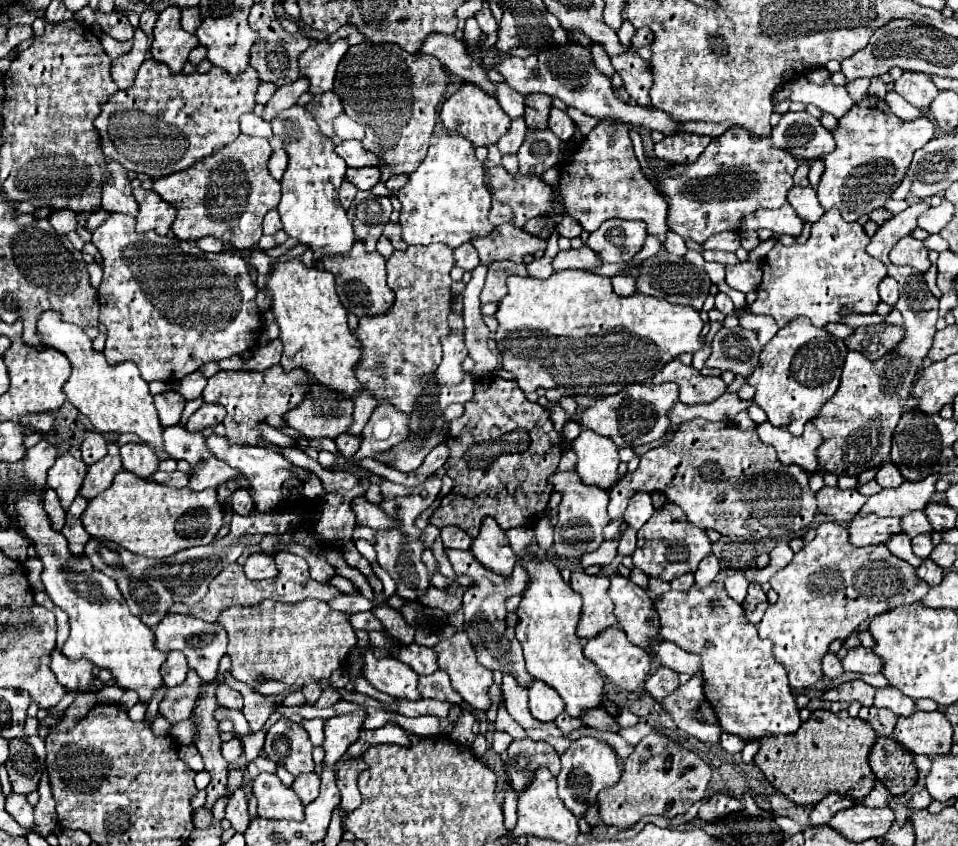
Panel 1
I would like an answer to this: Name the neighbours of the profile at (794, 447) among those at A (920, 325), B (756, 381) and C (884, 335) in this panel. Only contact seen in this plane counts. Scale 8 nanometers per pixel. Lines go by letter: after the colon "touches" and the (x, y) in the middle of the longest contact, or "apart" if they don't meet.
A: touches (819, 445)
B: touches (788, 430)
C: apart

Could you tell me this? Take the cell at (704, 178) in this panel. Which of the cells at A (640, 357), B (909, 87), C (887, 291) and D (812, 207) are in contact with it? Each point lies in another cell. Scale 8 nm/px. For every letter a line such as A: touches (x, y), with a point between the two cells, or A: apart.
A: apart
B: apart
C: apart
D: touches (788, 192)

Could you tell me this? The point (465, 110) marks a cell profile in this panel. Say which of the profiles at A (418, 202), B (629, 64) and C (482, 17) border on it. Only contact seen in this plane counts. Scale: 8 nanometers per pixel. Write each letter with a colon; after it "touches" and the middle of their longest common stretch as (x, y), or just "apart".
A: touches (465, 138)
B: apart
C: apart

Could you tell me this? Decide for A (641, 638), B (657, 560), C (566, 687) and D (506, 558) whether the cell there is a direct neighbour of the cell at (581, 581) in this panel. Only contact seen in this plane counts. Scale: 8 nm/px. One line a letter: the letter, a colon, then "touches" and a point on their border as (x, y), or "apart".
A: touches (612, 601)
B: apart
C: touches (580, 612)
D: apart

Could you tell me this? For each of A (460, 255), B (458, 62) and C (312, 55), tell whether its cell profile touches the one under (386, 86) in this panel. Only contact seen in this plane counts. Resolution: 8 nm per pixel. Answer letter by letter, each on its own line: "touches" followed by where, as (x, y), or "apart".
A: apart
B: touches (438, 59)
C: touches (337, 67)

